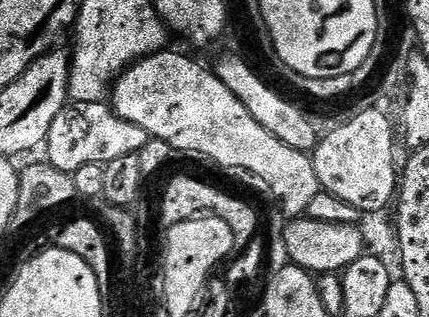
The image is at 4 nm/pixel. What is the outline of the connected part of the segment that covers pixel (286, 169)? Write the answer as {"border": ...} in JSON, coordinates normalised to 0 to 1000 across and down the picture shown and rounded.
{"border":[[[380,155],[284,227],[261,278],[261,334],[289,382],[326,394],[352,438],[387,445],[408,479],[445,476],[517,527],[594,552],[639,612],[667,685],[711,681],[727,621],[746,599],[732,505],[716,479],[662,457],[634,432],[578,344],[508,252],[506,233],[469,211],[415,161]]]}

